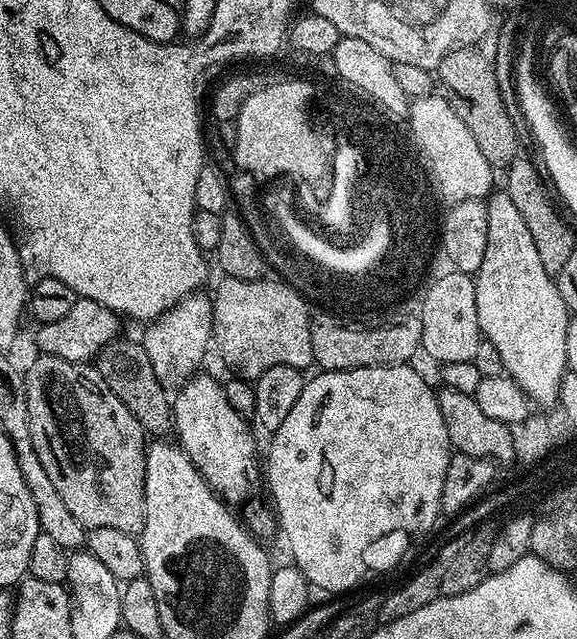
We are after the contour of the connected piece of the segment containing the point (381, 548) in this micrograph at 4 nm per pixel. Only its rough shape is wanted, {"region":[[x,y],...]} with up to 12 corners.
{"region":[[310,377],[264,453],[293,564],[340,595],[442,513],[438,394]]}

